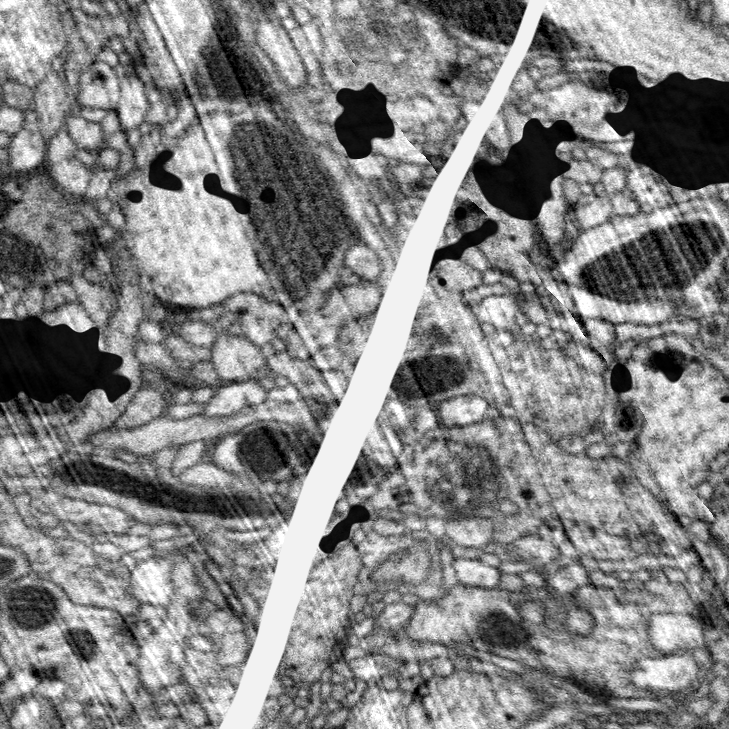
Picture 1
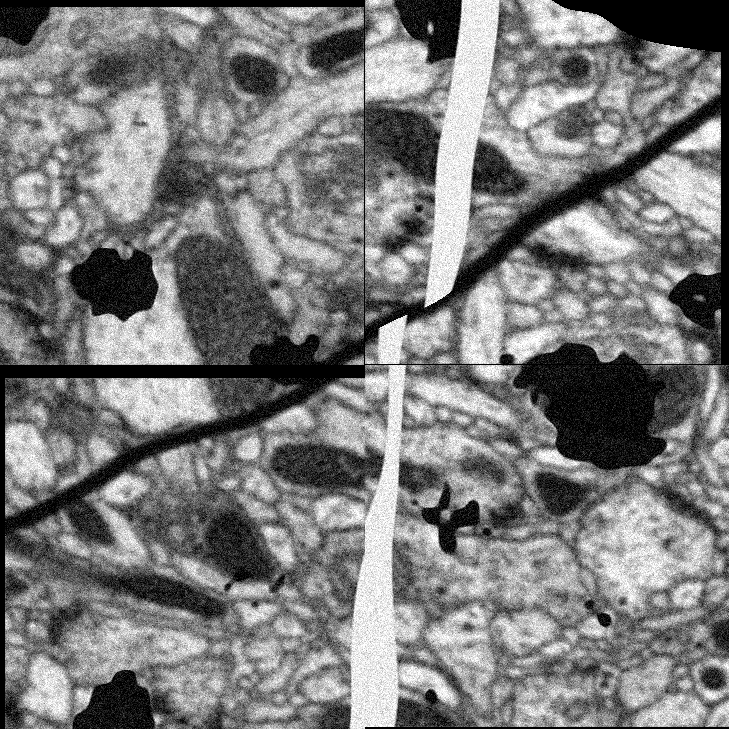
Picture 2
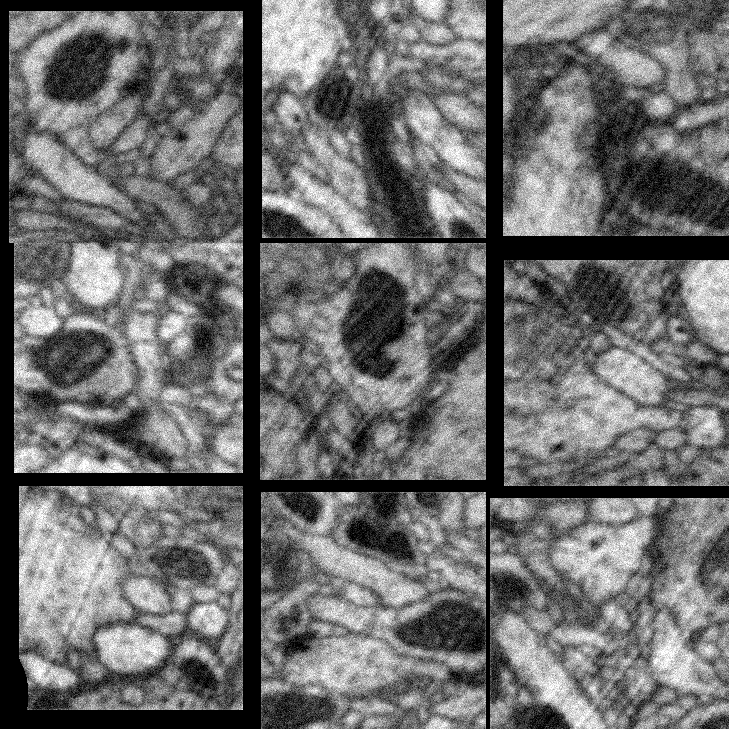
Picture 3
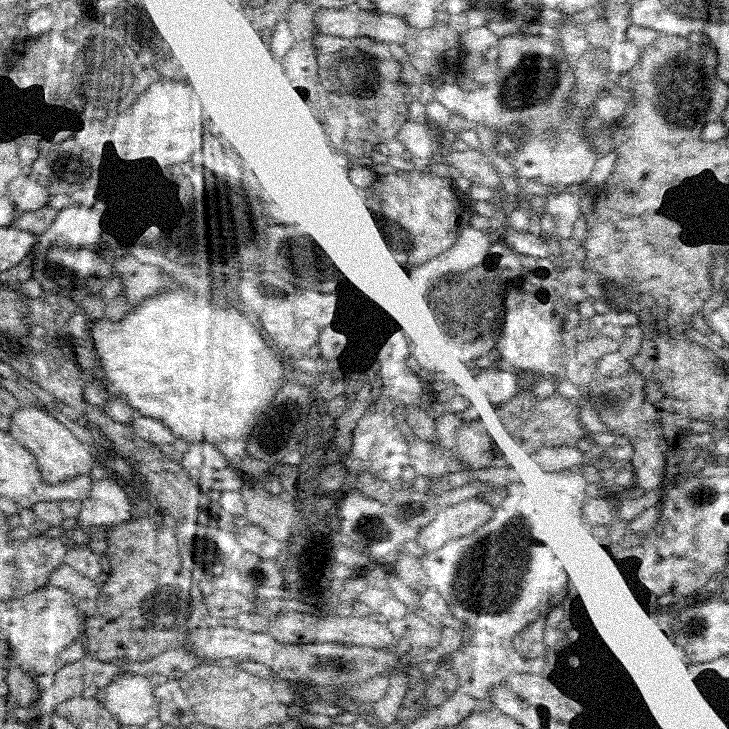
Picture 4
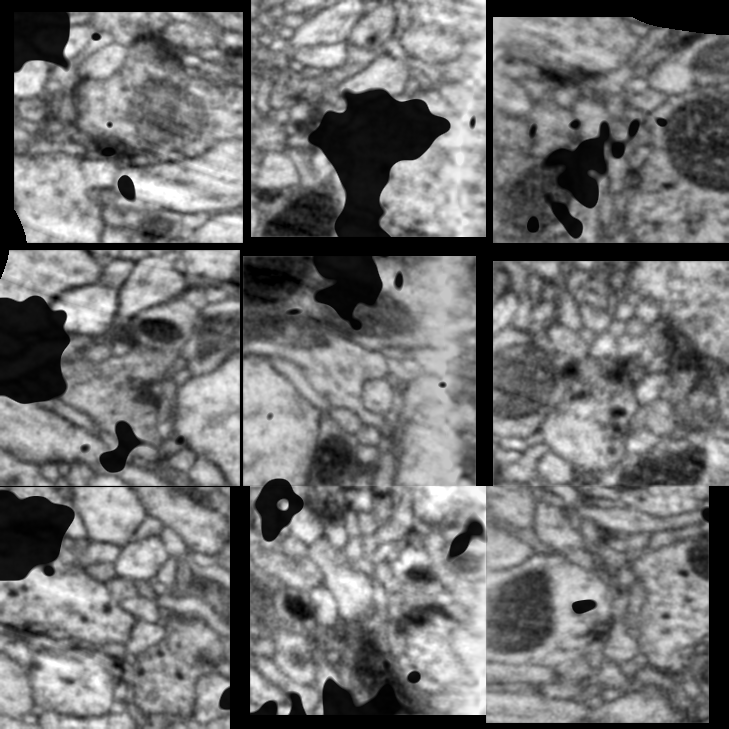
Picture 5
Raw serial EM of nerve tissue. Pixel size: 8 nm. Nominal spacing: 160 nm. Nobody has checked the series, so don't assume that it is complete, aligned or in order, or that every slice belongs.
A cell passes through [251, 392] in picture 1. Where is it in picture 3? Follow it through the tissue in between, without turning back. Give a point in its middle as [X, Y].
[704, 424]

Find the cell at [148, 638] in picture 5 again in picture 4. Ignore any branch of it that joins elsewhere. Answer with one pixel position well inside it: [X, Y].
[84, 588]

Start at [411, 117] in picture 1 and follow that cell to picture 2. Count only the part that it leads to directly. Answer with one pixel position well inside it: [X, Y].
[313, 254]

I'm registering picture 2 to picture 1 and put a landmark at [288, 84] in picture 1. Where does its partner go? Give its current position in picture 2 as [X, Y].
[231, 194]

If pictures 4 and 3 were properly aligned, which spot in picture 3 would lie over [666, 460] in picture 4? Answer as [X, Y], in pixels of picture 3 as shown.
[230, 438]

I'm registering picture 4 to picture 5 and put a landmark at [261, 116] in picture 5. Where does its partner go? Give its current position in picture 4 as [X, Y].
[175, 91]

